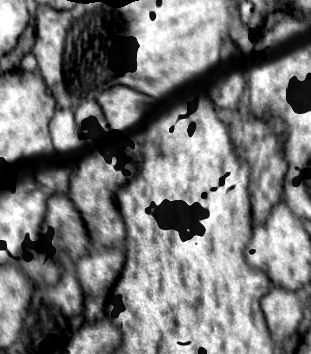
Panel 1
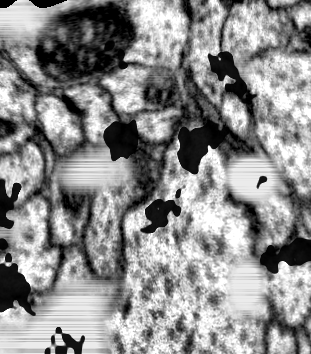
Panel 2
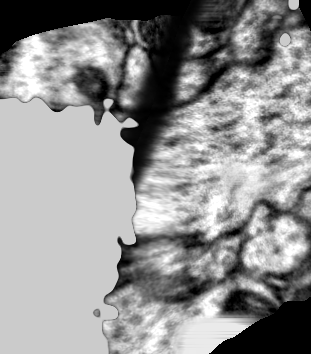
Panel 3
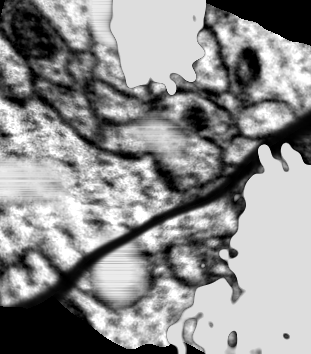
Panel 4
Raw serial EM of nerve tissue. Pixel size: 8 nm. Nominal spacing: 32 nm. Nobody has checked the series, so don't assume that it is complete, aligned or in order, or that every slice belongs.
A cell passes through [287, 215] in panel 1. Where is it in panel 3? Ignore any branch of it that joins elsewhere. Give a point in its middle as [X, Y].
[272, 242]

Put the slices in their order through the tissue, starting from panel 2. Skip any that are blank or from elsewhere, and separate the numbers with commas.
2, 1, 3, 4

